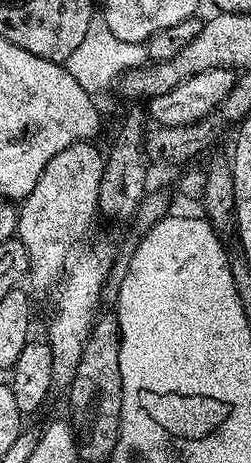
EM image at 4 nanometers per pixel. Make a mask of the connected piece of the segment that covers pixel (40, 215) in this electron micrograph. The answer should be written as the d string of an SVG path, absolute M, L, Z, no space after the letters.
M83 142L68 146L68 150L60 150L60 154L56 154L56 158L52 158L52 162L44 166L44 174L40 174L32 194L28 194L17 209L16 238L24 246L24 250L28 250L29 279L34 280L40 291L50 292L50 321L46 324L44 339L52 350L52 382L55 386L68 386L72 378L76 378L76 366L80 366L84 342L88 342L88 334L100 312L98 299L107 287L116 259L113 242L104 233L98 232L98 195L104 156L94 146L93 143Z

